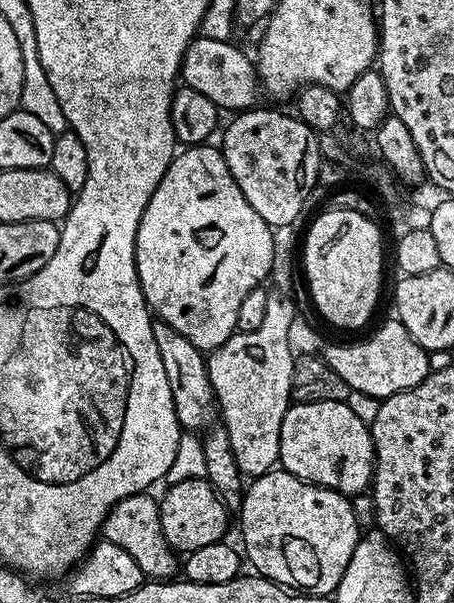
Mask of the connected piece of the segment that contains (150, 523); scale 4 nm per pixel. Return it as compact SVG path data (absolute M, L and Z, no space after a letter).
M140 492L134 496L123 498L105 515L105 522L101 526L100 535L109 540L119 550L127 550L131 558L139 565L142 577L152 578L157 582L170 579L173 571L178 571L179 556L172 546L163 538L161 525L161 506L156 499L152 500L149 492Z

